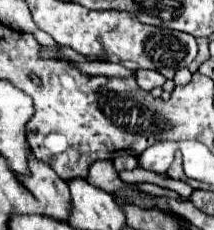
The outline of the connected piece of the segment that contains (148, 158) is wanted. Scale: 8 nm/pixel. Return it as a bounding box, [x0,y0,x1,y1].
[139,141,177,173]

